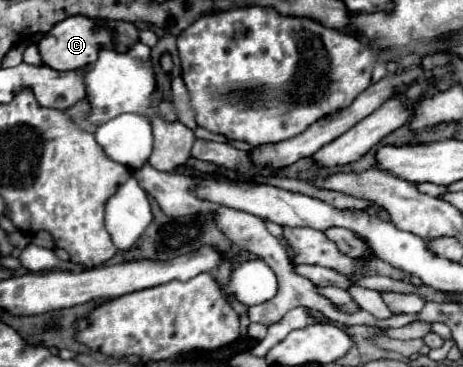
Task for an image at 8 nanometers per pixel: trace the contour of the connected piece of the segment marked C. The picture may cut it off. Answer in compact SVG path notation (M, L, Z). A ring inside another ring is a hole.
M69 17L61 23L57 23L45 37L39 41L39 53L45 65L57 71L71 71L81 69L91 63L95 63L95 57L99 55L99 45L111 45L111 37L115 37L113 27L103 19L91 19L91 17ZM95 25L103 25L103 29L95 29Z

